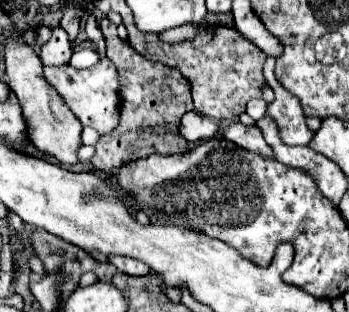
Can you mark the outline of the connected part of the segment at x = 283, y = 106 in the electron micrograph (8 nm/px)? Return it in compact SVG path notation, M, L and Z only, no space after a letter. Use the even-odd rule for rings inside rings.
M267 58L263 66L263 76L267 84L275 92L275 102L269 104L267 114L273 116L279 124L281 138L289 146L307 146L313 138L313 130L307 128L305 124L305 114L301 108L301 102L297 96L287 92L275 78L275 58Z

